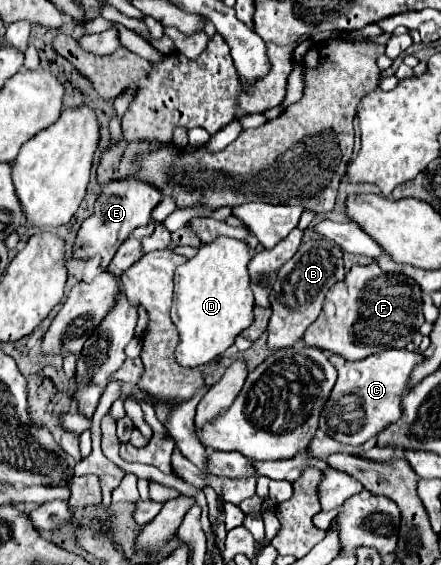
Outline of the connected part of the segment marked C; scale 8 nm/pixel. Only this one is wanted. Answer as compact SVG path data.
M386 350L372 354L366 360L350 362L340 354L332 354L330 362L338 368L338 382L322 410L320 428L324 428L334 440L342 444L360 446L370 438L376 438L386 426L398 422L402 416L402 396L406 392L410 374L416 364L424 362L424 354L404 350Z

